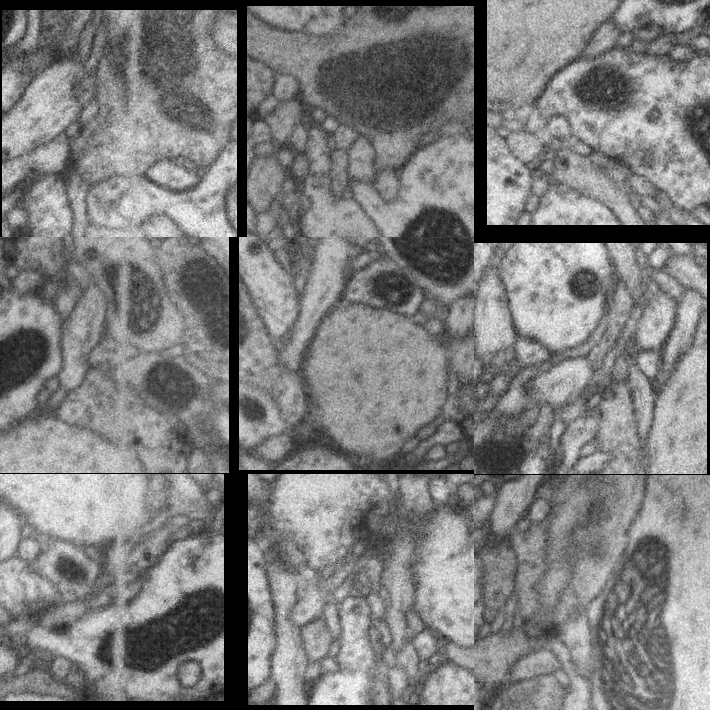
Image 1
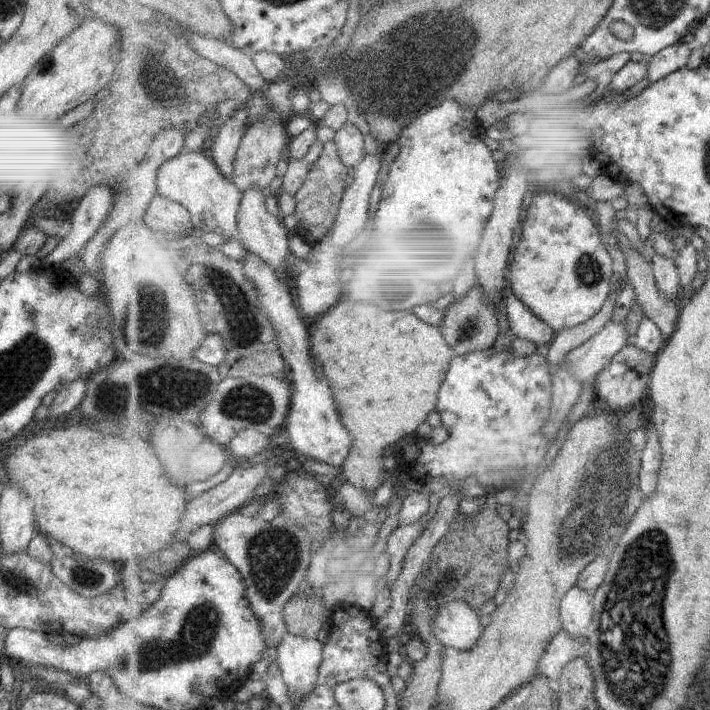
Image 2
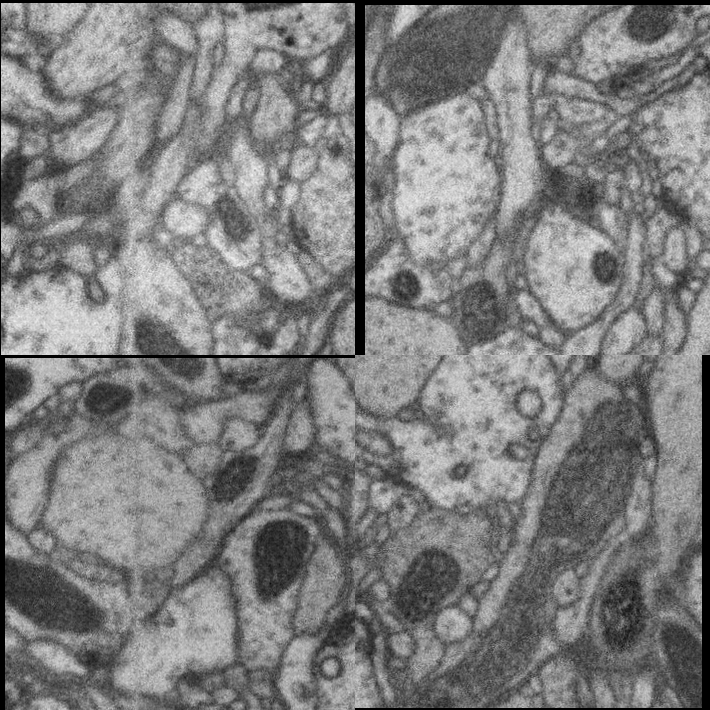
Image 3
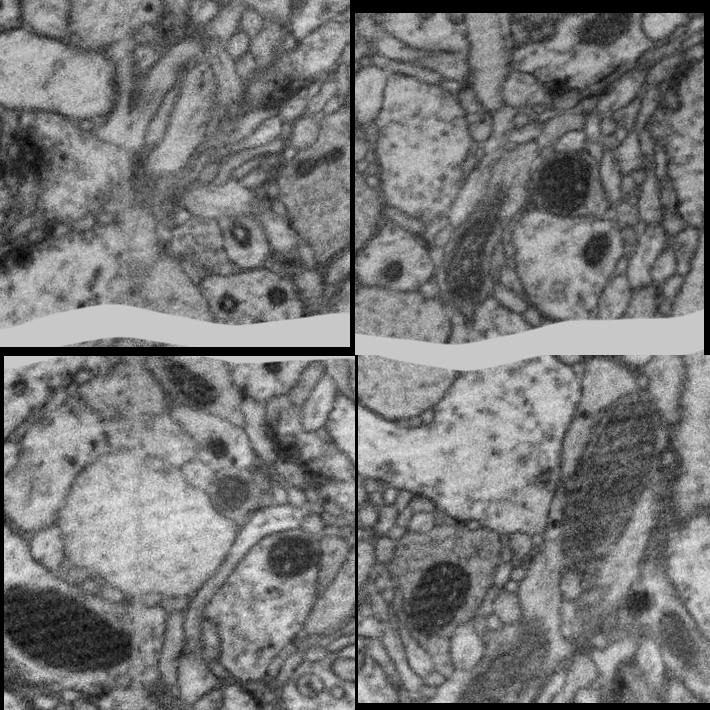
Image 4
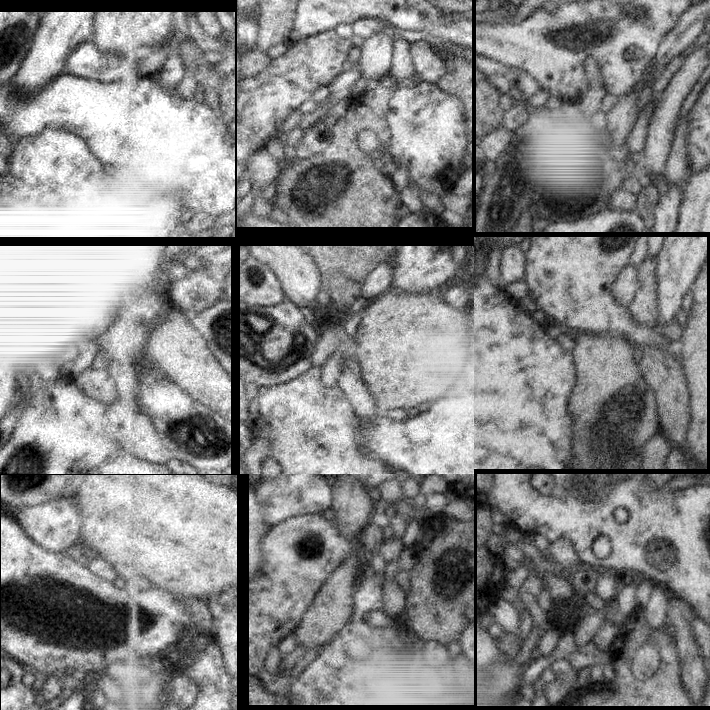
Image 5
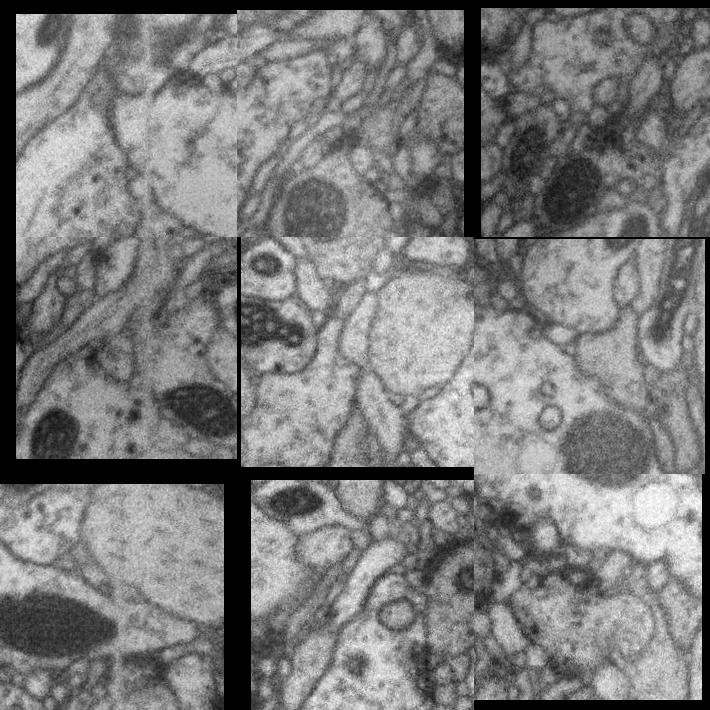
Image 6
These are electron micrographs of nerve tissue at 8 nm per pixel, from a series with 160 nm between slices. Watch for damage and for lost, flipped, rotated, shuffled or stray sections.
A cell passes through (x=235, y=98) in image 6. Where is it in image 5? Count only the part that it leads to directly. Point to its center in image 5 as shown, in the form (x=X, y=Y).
(x=178, y=145)

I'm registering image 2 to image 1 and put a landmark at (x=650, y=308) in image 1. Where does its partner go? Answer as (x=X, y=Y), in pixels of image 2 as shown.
(x=653, y=302)

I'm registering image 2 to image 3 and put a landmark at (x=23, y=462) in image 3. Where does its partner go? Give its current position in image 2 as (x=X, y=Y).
(x=19, y=459)

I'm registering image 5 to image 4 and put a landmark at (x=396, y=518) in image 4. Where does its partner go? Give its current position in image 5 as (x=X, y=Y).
(x=404, y=500)

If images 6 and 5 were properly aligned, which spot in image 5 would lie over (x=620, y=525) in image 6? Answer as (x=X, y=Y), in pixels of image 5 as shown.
(x=631, y=532)

